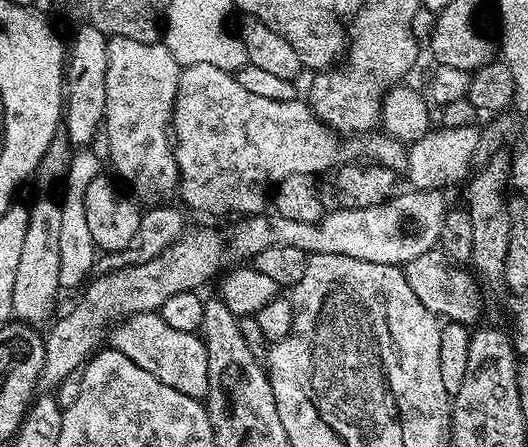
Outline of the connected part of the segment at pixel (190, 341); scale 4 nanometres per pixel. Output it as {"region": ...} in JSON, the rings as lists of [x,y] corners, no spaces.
{"region":[[[147,311],[131,315],[123,323],[115,324],[110,331],[110,343],[118,353],[130,357],[134,365],[158,377],[162,385],[170,385],[178,389],[178,393],[186,393],[186,397],[203,400],[207,396],[206,345],[197,332],[173,329],[172,326],[166,325],[166,321],[159,313]]]}

